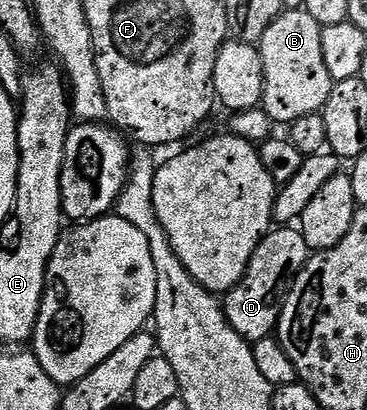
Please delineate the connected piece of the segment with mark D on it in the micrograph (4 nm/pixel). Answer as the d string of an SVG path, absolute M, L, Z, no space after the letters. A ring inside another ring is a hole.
M275 228L259 241L249 260L245 276L233 289L227 291L221 302L229 324L242 338L254 344L257 340L270 338L276 333L281 299L289 283L307 263L308 257L305 236L299 228Z

